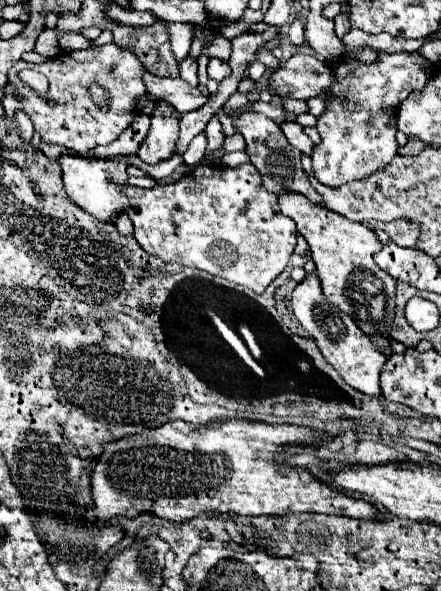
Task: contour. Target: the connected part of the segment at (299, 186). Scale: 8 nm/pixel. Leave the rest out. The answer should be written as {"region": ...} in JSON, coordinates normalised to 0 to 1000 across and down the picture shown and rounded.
{"region":[[[560,188],[560,191],[546,191],[537,201],[533,201],[533,215],[537,222],[551,228],[556,235],[556,259],[565,262],[565,272],[583,283],[583,289],[592,293],[596,299],[596,313],[610,327],[619,330],[633,330],[642,323],[664,323],[664,327],[683,327],[692,330],[705,343],[714,347],[728,347],[737,350],[737,343],[728,340],[728,330],[710,320],[710,313],[701,310],[701,299],[692,296],[687,283],[683,283],[683,255],[669,252],[642,228],[637,215],[592,195],[592,191],[578,191],[578,188]]]}

